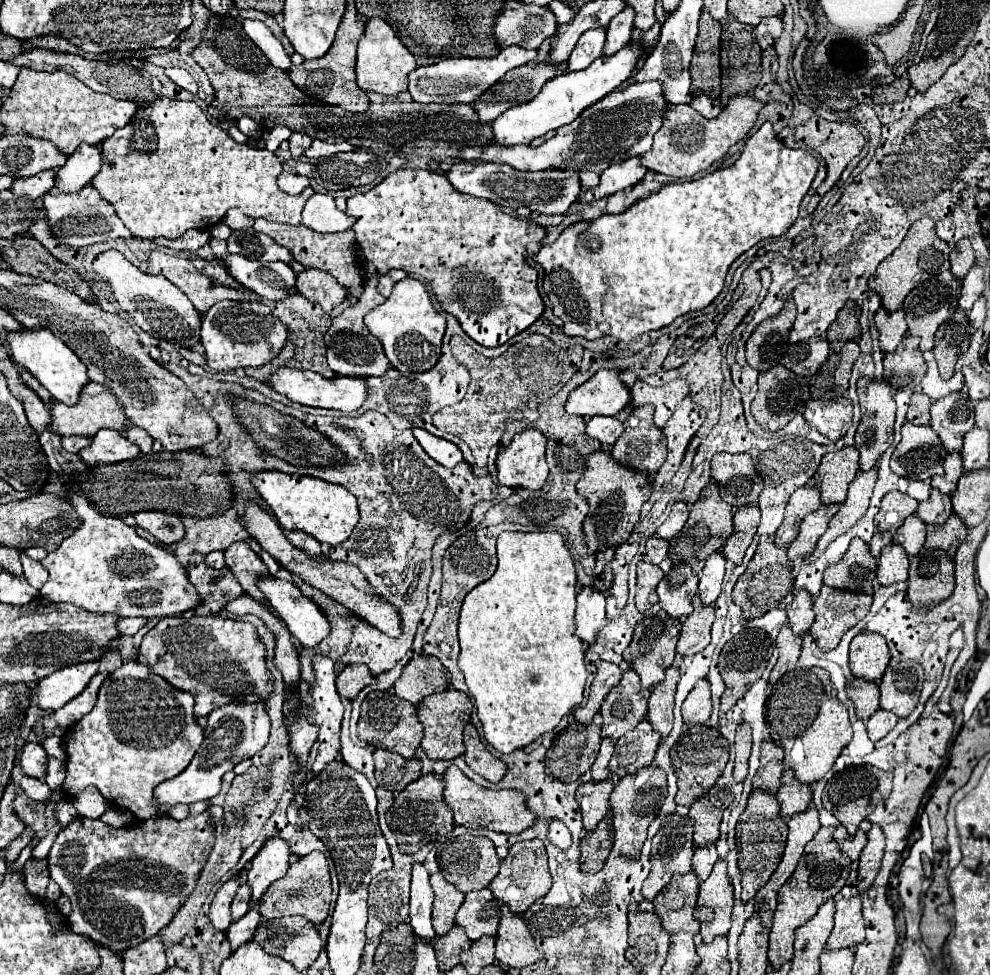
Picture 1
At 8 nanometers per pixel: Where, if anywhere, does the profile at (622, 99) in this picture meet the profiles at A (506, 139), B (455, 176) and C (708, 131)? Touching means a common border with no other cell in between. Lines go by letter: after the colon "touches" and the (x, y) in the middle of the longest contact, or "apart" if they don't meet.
A: touches (585, 108)
B: touches (519, 169)
C: touches (656, 132)

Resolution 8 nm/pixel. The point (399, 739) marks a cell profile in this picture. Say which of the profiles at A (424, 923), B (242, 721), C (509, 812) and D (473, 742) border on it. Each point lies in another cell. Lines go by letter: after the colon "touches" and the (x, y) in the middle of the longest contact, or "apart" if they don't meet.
A: apart
B: apart
C: apart
D: apart

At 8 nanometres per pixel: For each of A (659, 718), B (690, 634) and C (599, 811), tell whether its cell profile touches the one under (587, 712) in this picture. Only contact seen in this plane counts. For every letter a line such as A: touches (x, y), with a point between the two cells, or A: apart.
A: apart
B: apart
C: apart

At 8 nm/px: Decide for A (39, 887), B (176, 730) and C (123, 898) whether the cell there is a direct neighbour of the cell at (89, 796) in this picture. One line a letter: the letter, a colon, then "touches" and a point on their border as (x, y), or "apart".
A: apart
B: touches (98, 790)
C: touches (88, 817)

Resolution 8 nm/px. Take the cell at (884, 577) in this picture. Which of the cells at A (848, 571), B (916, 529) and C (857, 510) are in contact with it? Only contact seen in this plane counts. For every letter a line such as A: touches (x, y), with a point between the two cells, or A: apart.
A: touches (875, 570)
B: touches (902, 548)
C: apart

